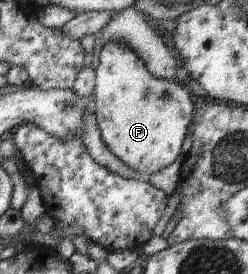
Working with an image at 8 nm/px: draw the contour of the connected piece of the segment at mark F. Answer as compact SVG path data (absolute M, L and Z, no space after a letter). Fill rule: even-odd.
M107 40L99 54L96 82L91 99L95 100L95 117L101 137L109 151L125 165L150 176L170 166L179 155L185 152L184 145L187 127L195 115L192 88L181 86L178 81L162 80L153 77L145 67L143 60L125 42Z

